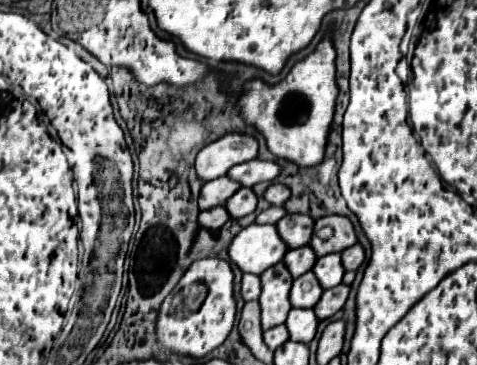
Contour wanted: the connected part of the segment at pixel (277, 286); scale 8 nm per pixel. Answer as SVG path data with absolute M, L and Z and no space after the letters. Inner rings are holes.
M278 263L270 269L266 269L260 275L260 279L262 279L262 295L260 295L262 329L266 331L266 329L286 323L288 311L292 309L288 291L292 289L294 277L288 273L284 263Z

